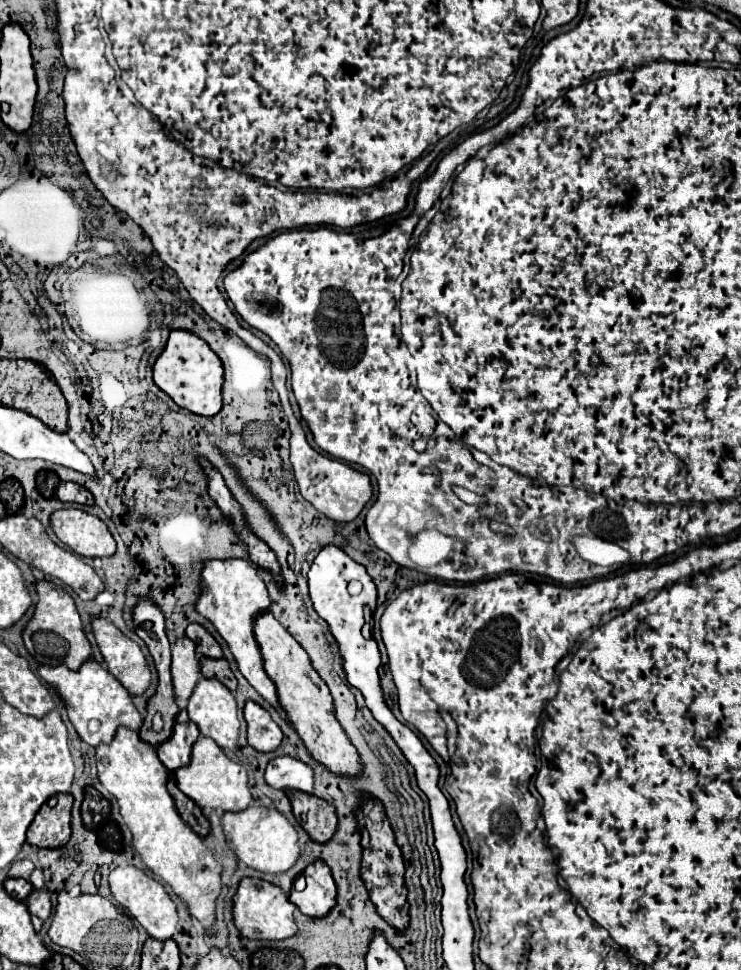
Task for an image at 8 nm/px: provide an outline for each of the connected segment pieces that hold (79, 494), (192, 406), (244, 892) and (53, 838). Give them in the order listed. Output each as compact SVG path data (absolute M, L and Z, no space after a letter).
M61 483L57 487L57 497L61 501L73 501L73 503L83 503L83 505L93 505L93 495L79 483Z
M173 329L169 333L163 353L153 365L153 381L165 391L179 407L195 415L215 415L221 409L221 385L223 385L223 365L213 349L197 335L185 329Z
M243 877L237 887L237 893L233 895L233 923L237 931L247 939L287 939L295 935L297 927L293 911L295 905L289 901L289 895L285 895L279 887L263 879Z
M69 793L57 795L55 807L45 803L27 829L27 843L47 849L67 845L71 839L71 805L73 797Z

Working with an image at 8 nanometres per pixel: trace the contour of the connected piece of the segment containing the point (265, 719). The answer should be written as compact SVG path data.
M247 701L243 707L245 721L247 721L247 737L249 745L257 751L273 751L281 743L281 729L271 719L271 715L255 701Z

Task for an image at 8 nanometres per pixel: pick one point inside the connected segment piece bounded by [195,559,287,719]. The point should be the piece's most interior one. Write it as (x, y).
(232, 594)

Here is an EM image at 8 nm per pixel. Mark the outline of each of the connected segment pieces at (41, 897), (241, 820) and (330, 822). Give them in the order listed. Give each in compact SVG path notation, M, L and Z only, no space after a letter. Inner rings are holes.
M35 889L29 897L27 897L27 907L29 907L29 913L39 917L41 921L45 921L51 913L51 893L45 891L45 889Z
M249 805L243 811L227 811L221 817L221 825L231 851L237 855L239 861L243 861L251 869L265 873L283 873L291 869L295 859L299 857L297 833L287 821L287 817L277 809Z
M285 791L285 793L291 801L295 819L307 831L307 835L319 843L331 839L331 833L335 833L337 827L335 809L327 801L303 791Z

